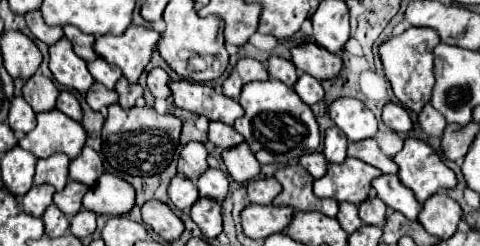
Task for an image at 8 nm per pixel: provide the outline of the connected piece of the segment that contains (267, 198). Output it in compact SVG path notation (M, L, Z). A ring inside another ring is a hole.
M269 177L269 179L253 179L247 183L247 195L251 203L259 203L259 205L267 205L271 203L281 191L281 185Z

